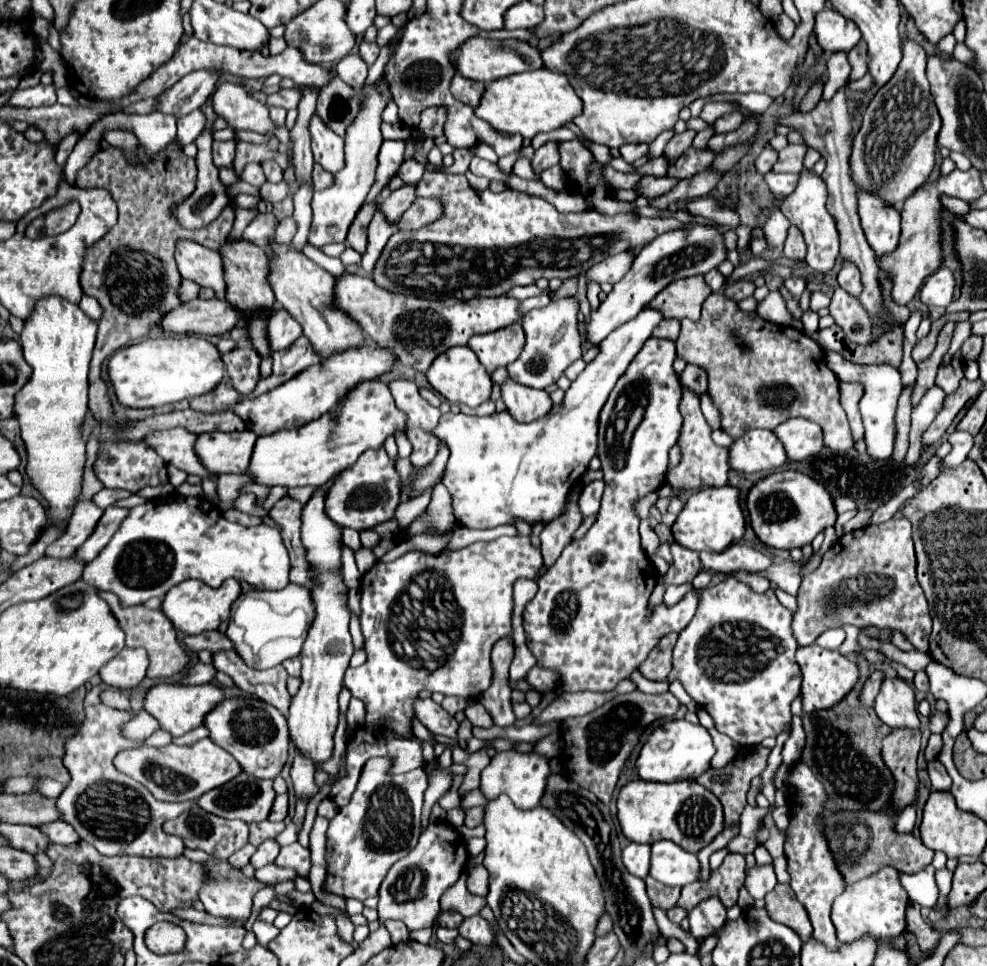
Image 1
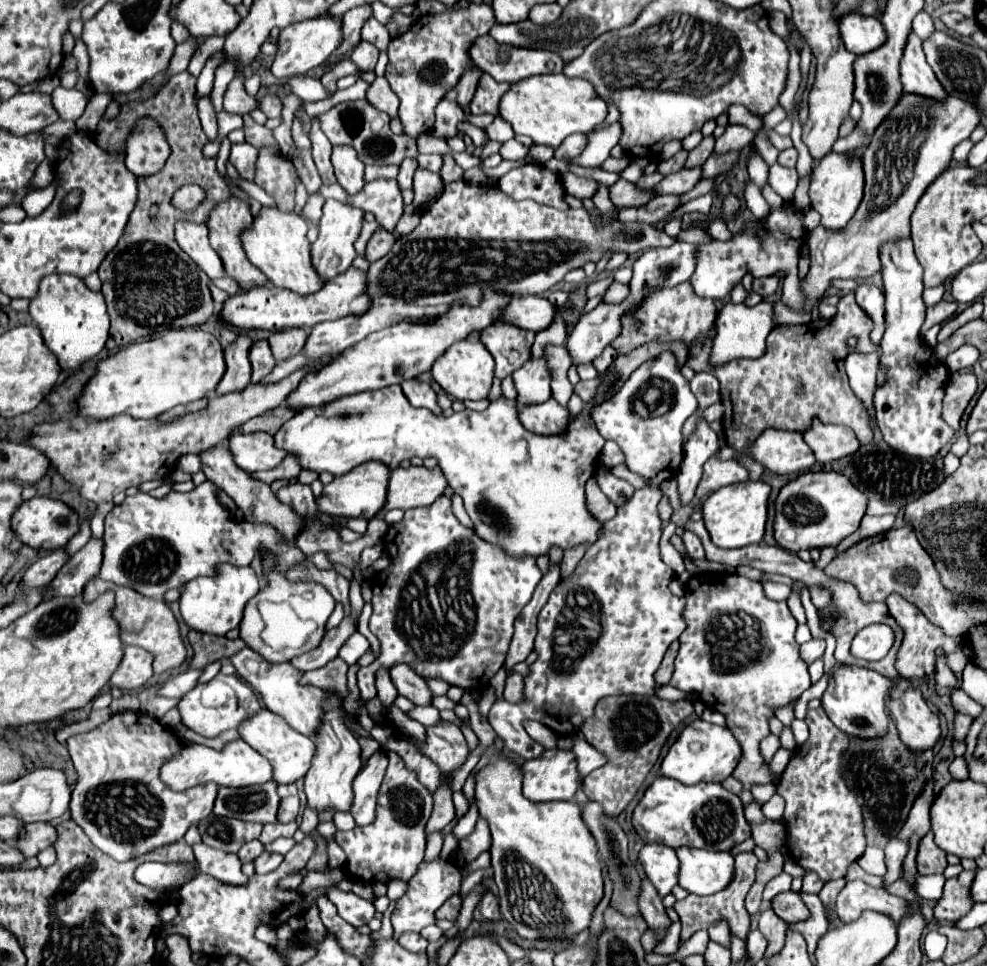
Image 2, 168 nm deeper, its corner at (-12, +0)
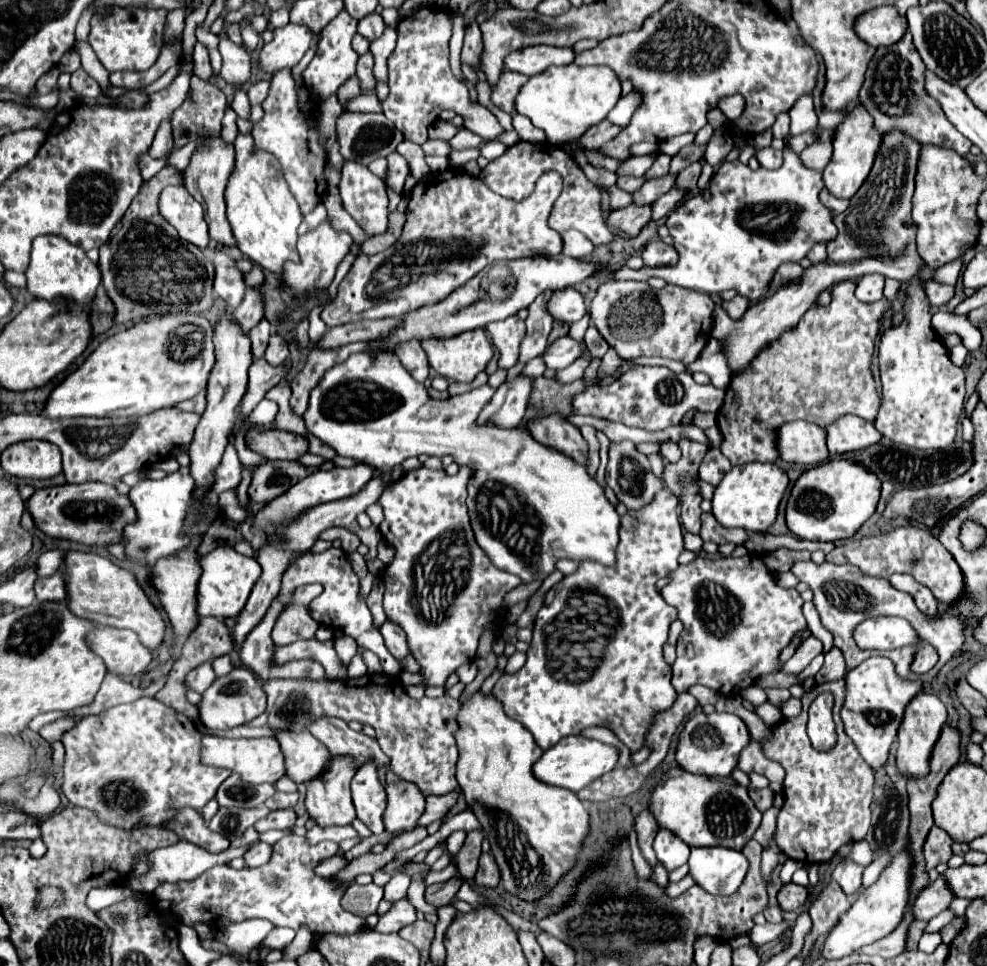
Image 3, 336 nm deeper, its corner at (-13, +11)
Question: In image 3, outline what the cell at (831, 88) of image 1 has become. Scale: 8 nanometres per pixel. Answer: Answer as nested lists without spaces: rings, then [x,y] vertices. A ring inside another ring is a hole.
[[[819,130],[821,140],[815,142],[815,146],[805,148],[805,150],[799,154],[805,166],[823,170],[823,168],[829,164],[831,154],[833,154],[833,148],[831,148],[831,134],[833,134],[833,130]]]

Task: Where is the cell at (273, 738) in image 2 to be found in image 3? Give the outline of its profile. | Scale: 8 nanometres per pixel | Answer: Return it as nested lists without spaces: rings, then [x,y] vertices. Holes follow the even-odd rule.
[[[281,732],[277,740],[285,754],[287,776],[297,784],[307,784],[313,778],[321,776],[331,762],[329,750],[325,750],[325,746],[309,732]]]

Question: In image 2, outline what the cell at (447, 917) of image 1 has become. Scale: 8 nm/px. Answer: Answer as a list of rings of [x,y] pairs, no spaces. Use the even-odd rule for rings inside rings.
[[[460,895],[450,897],[450,899],[436,911],[436,919],[448,919],[448,921],[456,923],[456,919],[458,919],[458,915],[460,915],[460,907],[462,907]]]

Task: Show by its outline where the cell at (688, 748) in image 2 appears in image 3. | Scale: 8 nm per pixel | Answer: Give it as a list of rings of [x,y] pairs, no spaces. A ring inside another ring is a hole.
[[[695,714],[687,720],[683,732],[679,734],[679,746],[677,746],[677,762],[681,768],[685,768],[691,774],[703,774],[703,776],[721,776],[727,778],[735,770],[739,762],[741,750],[751,742],[749,730],[745,722],[735,714]]]

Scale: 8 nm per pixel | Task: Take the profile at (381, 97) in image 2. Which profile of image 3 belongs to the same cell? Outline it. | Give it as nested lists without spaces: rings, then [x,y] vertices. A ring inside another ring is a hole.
[[[387,26],[385,32],[375,38],[369,46],[369,52],[373,54],[375,60],[375,78],[377,80],[387,80],[387,58],[395,48],[395,40],[397,40],[397,30],[393,26]]]

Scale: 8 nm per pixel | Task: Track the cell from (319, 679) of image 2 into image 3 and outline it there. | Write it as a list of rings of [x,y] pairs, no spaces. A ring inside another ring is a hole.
[[[351,636],[335,638],[335,652],[345,664],[349,664],[351,658],[357,654],[357,644],[355,644],[355,640]]]

